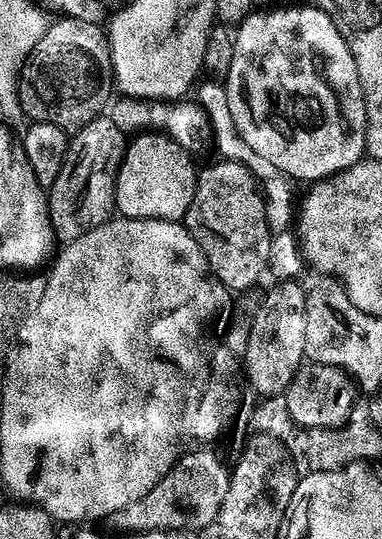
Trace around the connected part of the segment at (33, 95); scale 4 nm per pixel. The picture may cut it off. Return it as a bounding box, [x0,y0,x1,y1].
[17,16,115,134]

